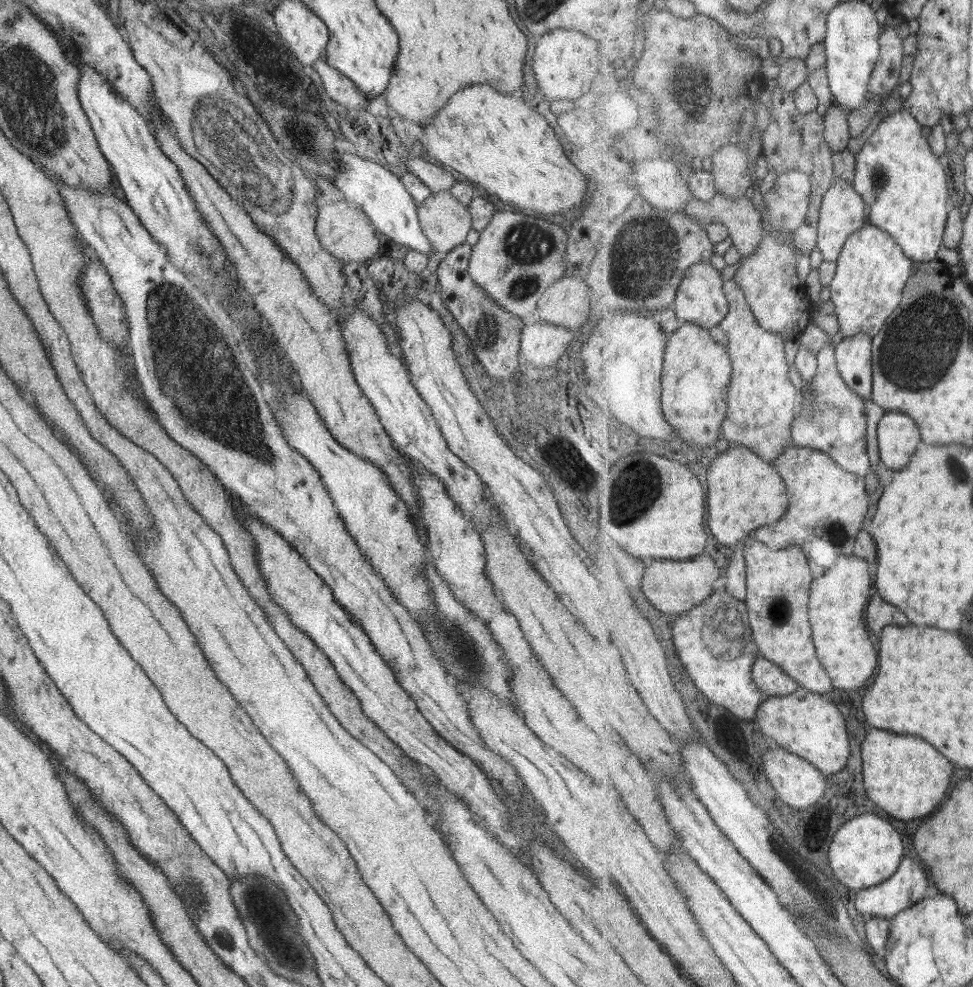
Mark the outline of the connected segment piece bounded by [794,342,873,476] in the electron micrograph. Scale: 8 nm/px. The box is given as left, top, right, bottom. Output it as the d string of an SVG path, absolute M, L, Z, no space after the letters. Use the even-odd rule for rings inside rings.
M832 342L819 353L818 359L820 363L820 372L818 376L812 381L805 382L805 387L808 388L808 390L804 390L806 392L804 398L804 411L797 418L797 422L794 425L794 439L797 445L814 447L829 452L830 455L849 472L854 472L860 476L868 476L873 469L873 462L869 446L870 420L866 399L846 381L839 367L837 349L832 345ZM811 390L817 392L814 399L811 398L811 394L808 394L808 391Z

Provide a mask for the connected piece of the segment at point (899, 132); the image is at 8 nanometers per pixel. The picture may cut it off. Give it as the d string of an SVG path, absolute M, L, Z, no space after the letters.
M908 109L900 110L882 120L872 137L858 153L858 172L855 183L871 210L871 223L890 231L906 253L914 257L920 264L938 258L944 248L948 220L950 220L950 188L948 188L948 172L940 155L934 151L931 136L924 134L924 124Z

